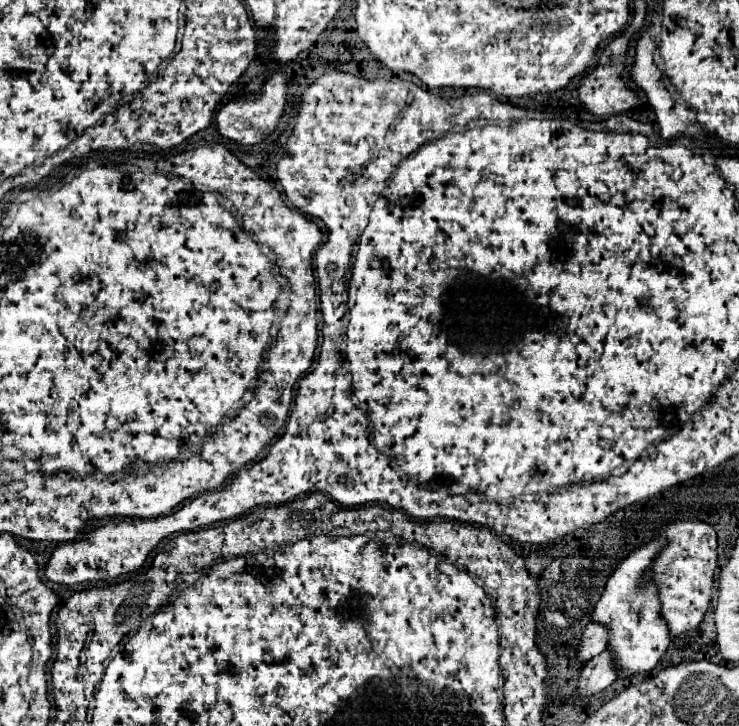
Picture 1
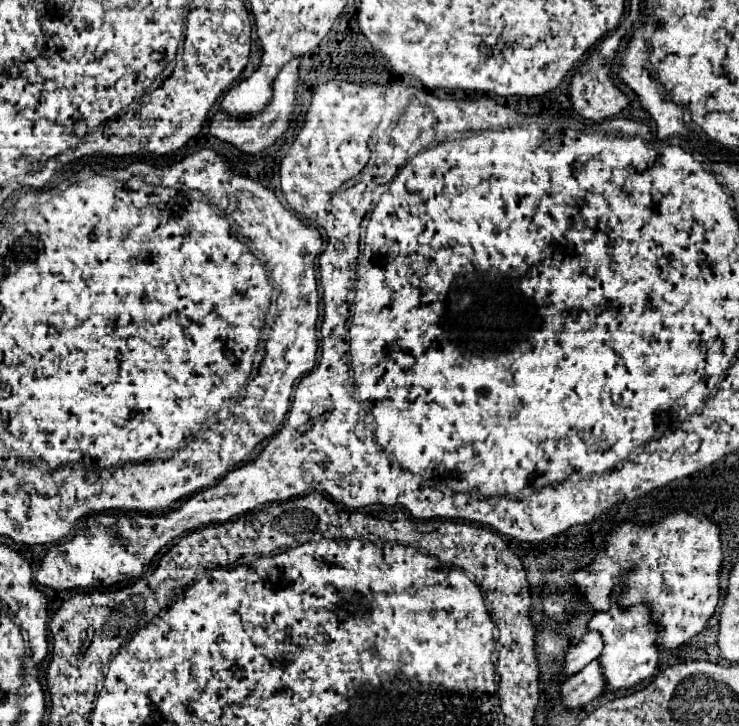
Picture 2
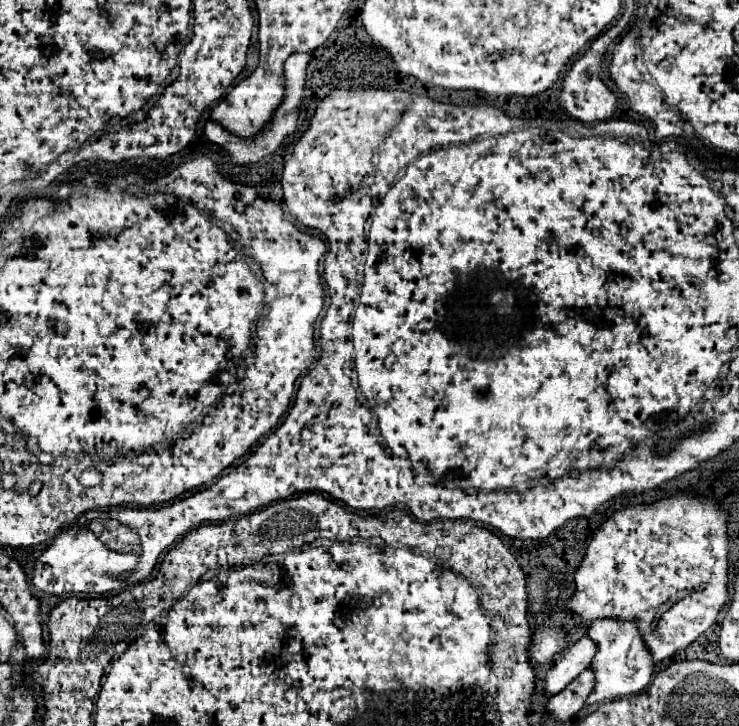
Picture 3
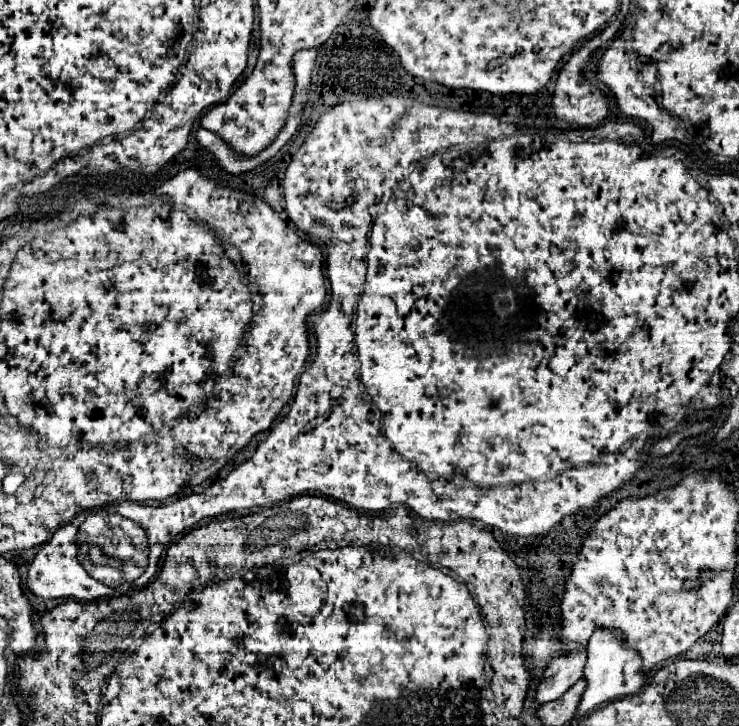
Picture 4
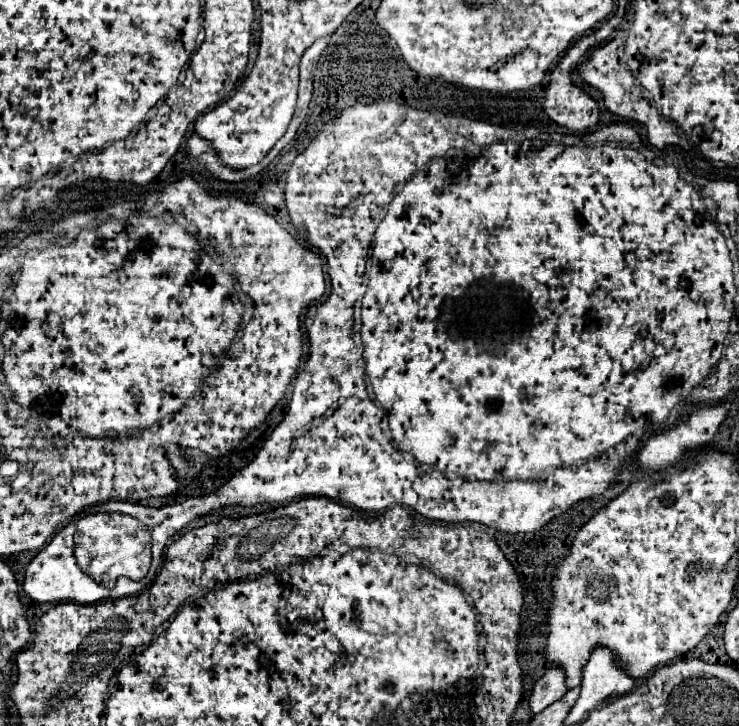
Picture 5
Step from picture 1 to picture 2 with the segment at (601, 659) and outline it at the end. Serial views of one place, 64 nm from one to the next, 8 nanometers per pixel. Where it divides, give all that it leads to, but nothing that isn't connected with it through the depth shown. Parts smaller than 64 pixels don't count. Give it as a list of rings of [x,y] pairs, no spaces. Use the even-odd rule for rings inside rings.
[[[594,660],[560,686],[560,702],[566,710],[576,710],[598,698],[602,690],[604,690],[604,676],[600,672],[598,660]]]

